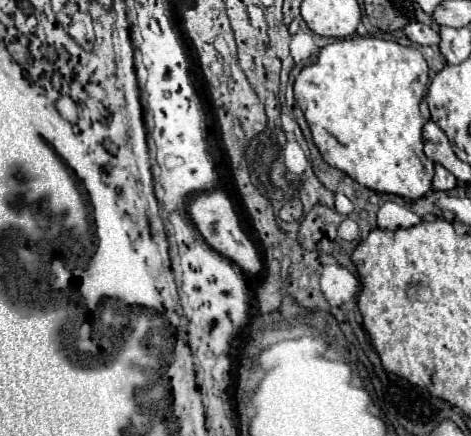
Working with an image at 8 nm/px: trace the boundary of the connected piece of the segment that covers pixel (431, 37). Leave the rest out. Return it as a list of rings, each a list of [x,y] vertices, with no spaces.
[[[417,21],[405,25],[403,33],[409,37],[409,41],[413,41],[417,45],[437,45],[439,43],[439,33],[435,33],[431,27],[417,23]]]

